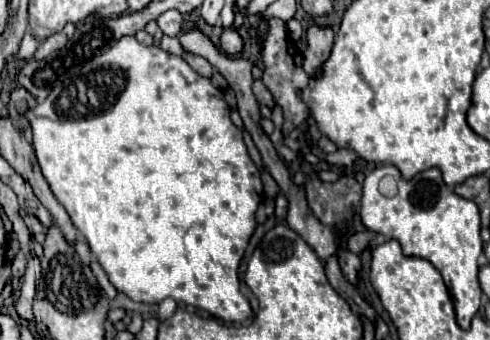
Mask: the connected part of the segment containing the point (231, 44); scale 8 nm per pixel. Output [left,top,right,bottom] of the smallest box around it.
[221,29,243,57]

